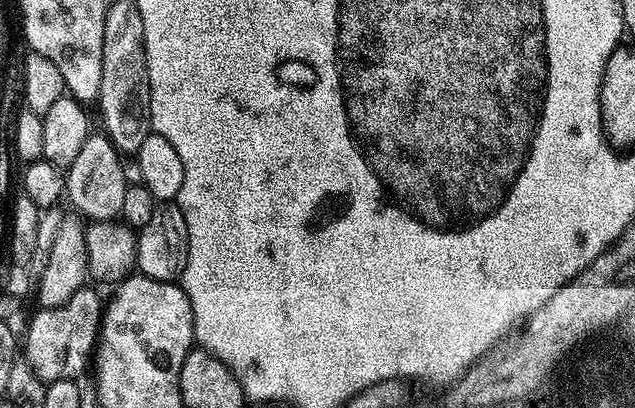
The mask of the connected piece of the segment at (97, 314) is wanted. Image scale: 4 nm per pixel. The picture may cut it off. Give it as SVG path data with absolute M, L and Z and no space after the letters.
M86 286L75 290L67 302L54 308L41 308L29 320L29 329L23 336L23 356L31 370L44 382L51 380L77 380L89 364L99 342L103 321L103 301L98 289Z

